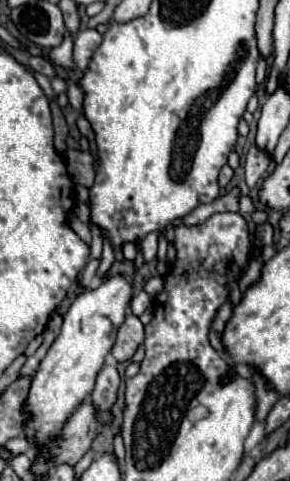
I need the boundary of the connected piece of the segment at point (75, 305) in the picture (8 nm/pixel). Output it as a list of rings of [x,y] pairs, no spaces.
[[[107,276],[99,288],[87,290],[71,302],[63,316],[61,332],[51,344],[39,370],[33,374],[33,388],[29,390],[29,408],[37,412],[37,424],[29,424],[29,428],[35,432],[39,444],[47,438],[55,438],[83,398],[93,392],[95,378],[115,344],[117,328],[125,320],[131,296],[133,286],[125,276]]]

